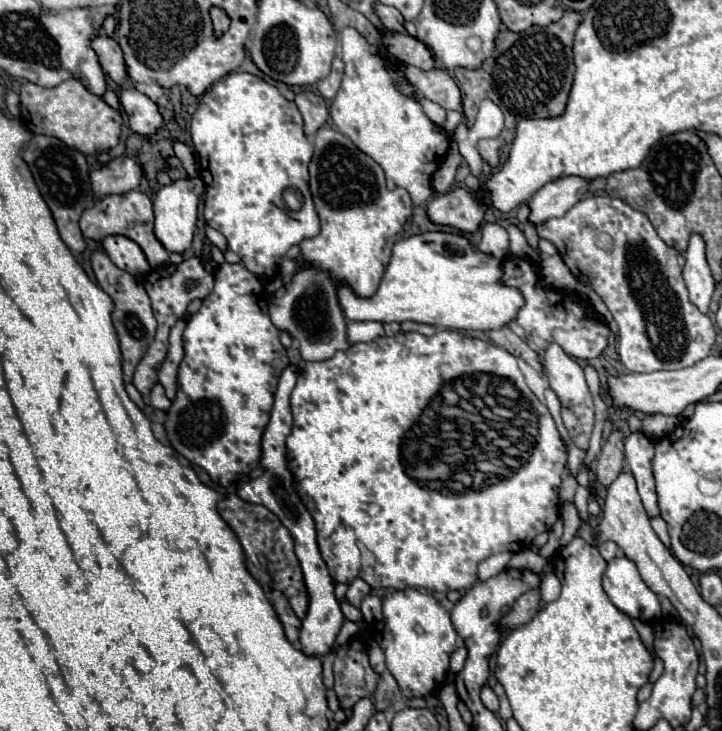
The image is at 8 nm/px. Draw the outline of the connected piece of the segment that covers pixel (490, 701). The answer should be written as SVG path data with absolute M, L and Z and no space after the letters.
M484 686L484 688L482 688L482 702L484 702L484 706L486 706L488 710L492 710L494 714L498 712L498 698L496 698L496 694L490 690L490 686Z

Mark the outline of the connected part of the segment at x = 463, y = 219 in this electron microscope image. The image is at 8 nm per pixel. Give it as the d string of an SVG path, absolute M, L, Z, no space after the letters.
M454 188L446 196L438 194L428 204L428 216L436 224L450 224L462 232L476 232L486 206L478 202L468 190Z

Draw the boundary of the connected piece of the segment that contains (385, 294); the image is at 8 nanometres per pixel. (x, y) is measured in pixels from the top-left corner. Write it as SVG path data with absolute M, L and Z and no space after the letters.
M424 232L416 236L402 238L392 248L390 264L386 266L386 272L382 276L380 288L370 298L358 298L348 286L342 286L338 290L340 306L348 320L366 322L422 322L422 324L440 324L450 330L500 330L508 326L518 310L524 306L524 298L518 288L506 286L502 282L502 258L494 258L490 254L480 252L476 246L470 244L468 238L462 234L452 232Z

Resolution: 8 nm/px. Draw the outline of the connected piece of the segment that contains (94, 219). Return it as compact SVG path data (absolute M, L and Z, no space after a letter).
M130 190L126 194L110 194L110 196L102 196L92 208L88 208L82 218L80 218L80 228L84 238L92 238L92 240L104 240L106 236L112 234L122 234L130 240L134 240L142 252L146 254L146 260L150 262L152 268L164 266L168 264L168 252L164 250L164 246L158 242L158 238L154 236L154 212L152 212L152 202L146 194L142 194L140 190Z

